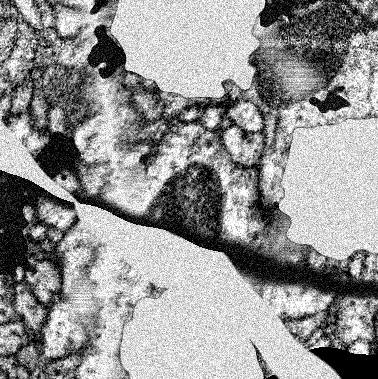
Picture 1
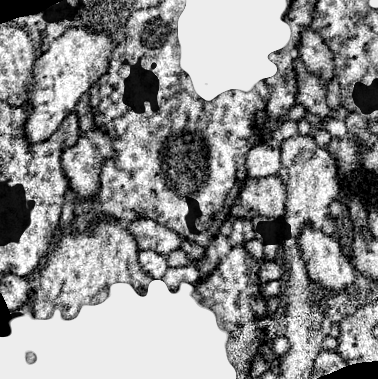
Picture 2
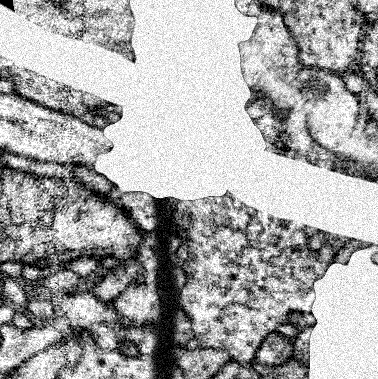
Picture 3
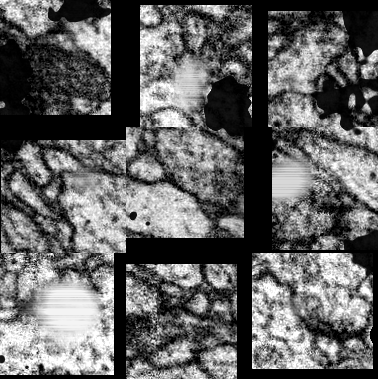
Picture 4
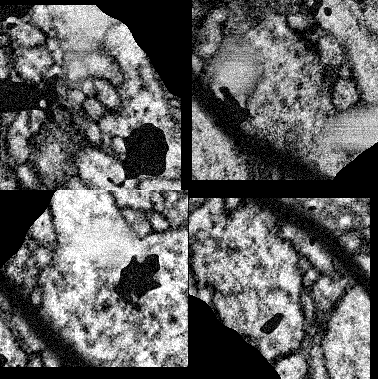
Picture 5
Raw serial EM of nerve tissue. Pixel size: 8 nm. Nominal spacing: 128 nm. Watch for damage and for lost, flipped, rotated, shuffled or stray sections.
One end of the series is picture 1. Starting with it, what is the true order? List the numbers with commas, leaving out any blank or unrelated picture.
1, 2, 5, 3, 4

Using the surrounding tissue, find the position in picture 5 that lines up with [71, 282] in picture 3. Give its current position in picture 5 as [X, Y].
[330, 36]

